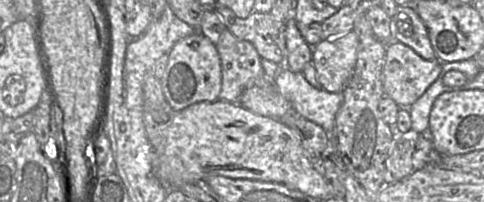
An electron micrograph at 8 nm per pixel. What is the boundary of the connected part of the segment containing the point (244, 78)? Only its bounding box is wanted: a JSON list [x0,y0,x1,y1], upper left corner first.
[216,29,273,103]

